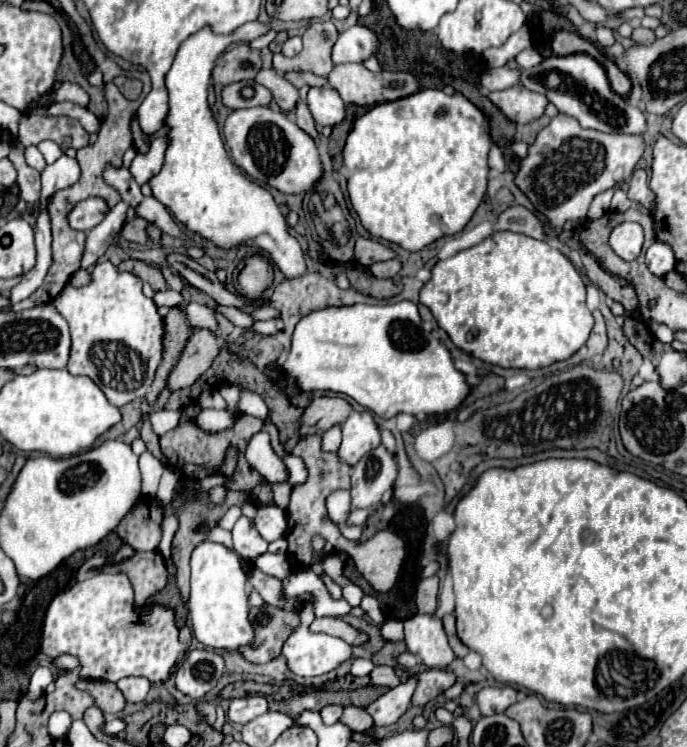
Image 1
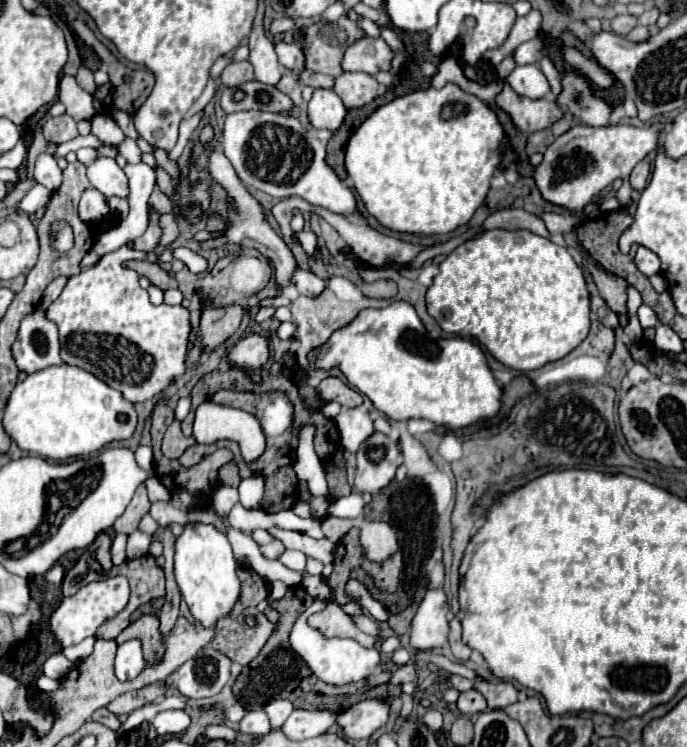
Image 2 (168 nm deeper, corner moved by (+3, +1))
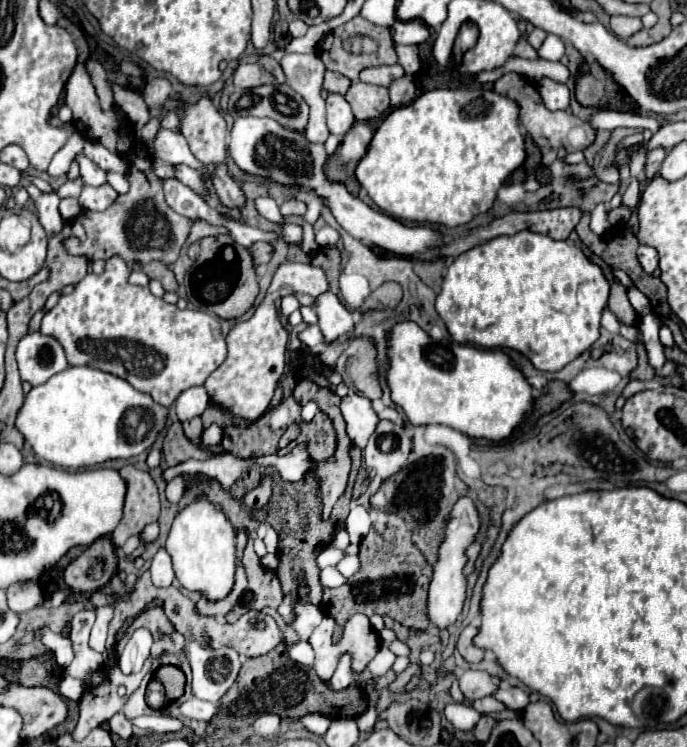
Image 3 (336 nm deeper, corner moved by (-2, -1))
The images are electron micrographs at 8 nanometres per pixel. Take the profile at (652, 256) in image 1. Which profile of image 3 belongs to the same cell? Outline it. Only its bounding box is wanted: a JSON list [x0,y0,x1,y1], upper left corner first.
[637,245,659,273]

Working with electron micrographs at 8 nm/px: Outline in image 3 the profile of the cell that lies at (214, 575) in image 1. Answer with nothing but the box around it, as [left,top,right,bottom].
[165,493,235,601]

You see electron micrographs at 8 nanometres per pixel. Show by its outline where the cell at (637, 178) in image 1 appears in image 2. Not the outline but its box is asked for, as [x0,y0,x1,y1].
[630,159,650,191]

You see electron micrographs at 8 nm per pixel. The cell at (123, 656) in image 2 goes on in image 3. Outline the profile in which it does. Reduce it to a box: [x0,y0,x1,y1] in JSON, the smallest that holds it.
[119,629,153,673]

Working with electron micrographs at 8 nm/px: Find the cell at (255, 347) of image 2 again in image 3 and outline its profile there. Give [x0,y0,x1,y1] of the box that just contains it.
[205,295,287,423]

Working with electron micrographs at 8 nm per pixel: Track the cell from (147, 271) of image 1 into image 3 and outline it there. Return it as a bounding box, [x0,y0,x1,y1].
[141,261,177,291]

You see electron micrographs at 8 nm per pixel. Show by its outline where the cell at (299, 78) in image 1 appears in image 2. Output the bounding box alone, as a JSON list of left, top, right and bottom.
[300,71,334,89]

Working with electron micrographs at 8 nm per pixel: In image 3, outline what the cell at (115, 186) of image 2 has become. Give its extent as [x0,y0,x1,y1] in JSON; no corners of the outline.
[75,153,105,185]

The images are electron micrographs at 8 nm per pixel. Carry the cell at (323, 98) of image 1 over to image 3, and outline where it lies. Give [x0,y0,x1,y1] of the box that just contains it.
[327,93,355,137]

